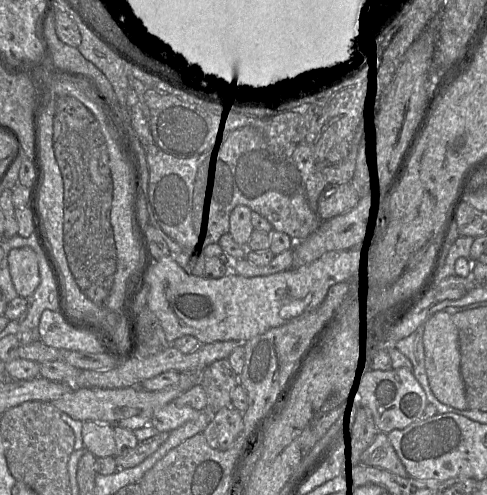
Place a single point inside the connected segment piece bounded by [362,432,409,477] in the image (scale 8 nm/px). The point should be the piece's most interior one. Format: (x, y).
(381, 453)

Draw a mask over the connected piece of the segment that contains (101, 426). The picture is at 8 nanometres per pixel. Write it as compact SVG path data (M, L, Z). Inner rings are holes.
M85 421L82 427L84 447L97 458L114 456L116 444L113 427L106 422Z

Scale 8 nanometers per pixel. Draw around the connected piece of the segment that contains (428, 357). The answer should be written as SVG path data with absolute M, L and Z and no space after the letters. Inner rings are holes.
M439 312L424 323L425 366L435 396L445 405L468 410L465 383L461 374L461 354L458 329L451 315Z

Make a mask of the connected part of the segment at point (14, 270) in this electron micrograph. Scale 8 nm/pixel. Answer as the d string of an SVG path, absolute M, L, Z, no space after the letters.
M27 246L14 248L8 253L7 261L18 296L30 297L40 284L39 262L36 252Z

